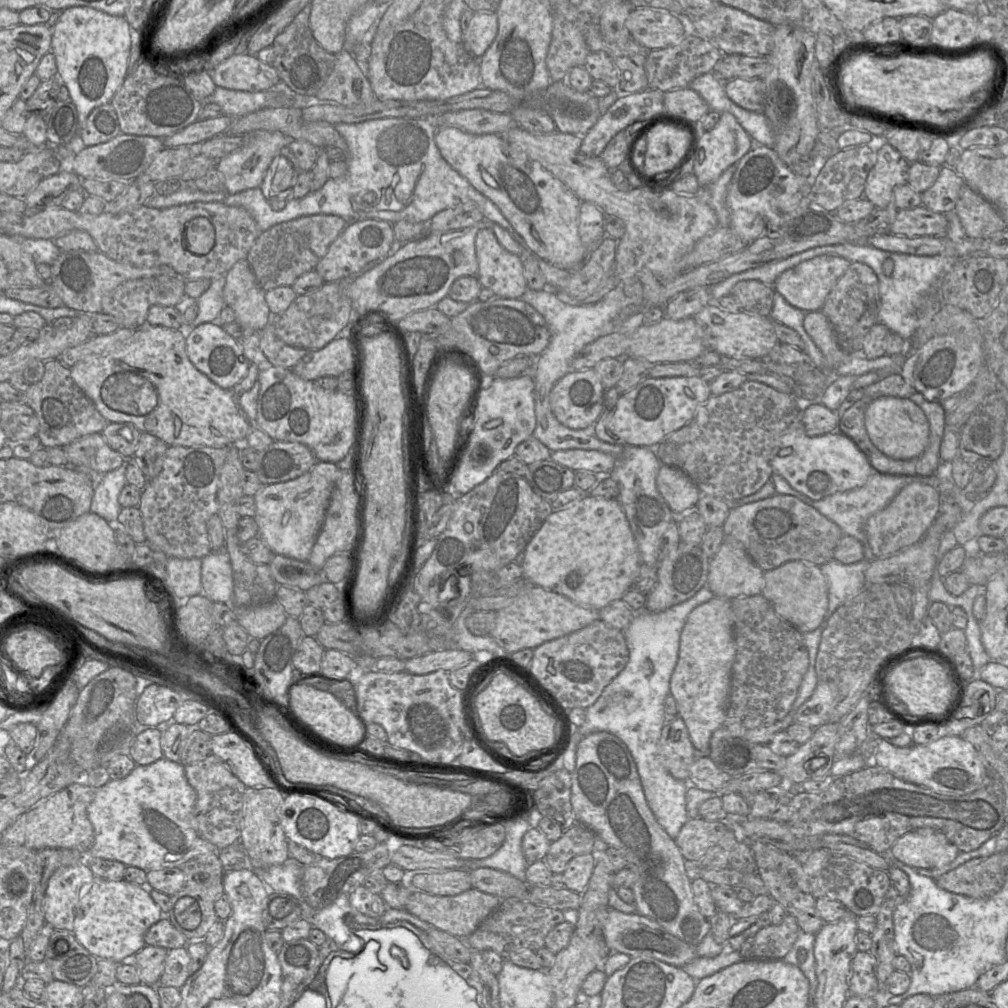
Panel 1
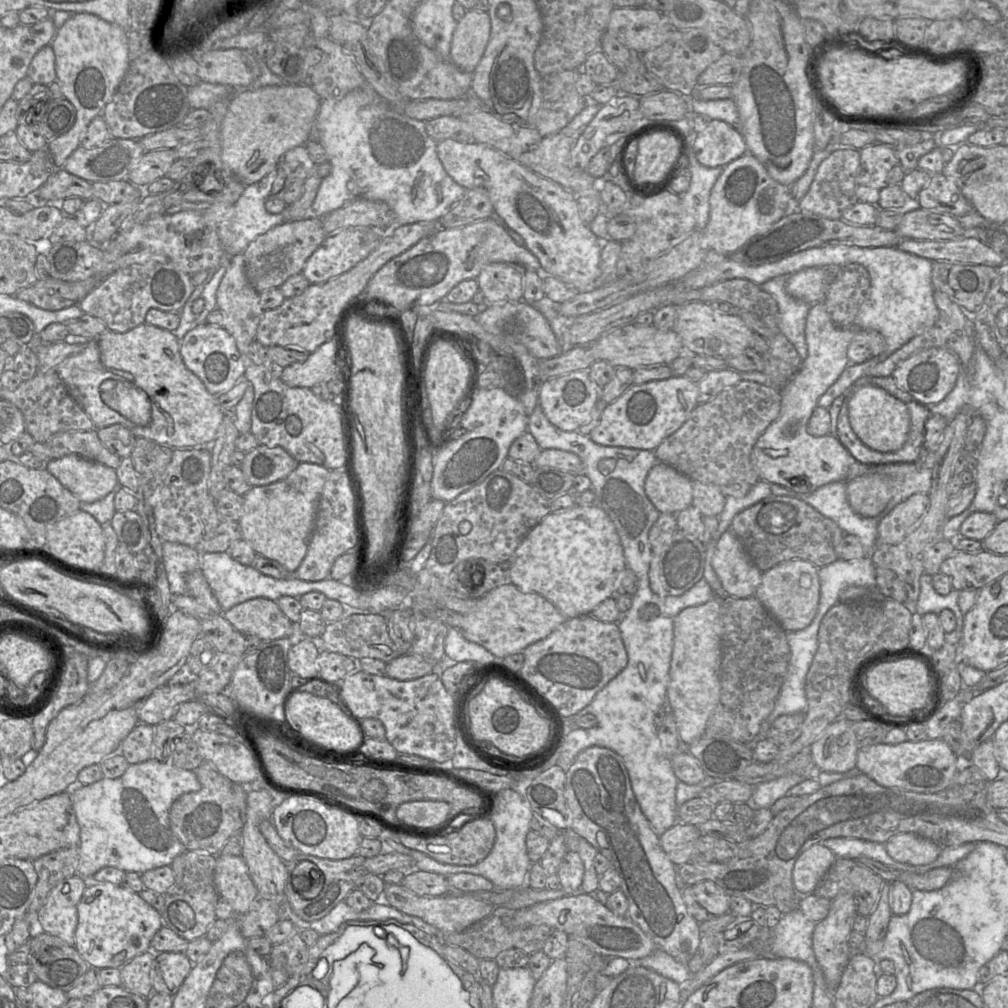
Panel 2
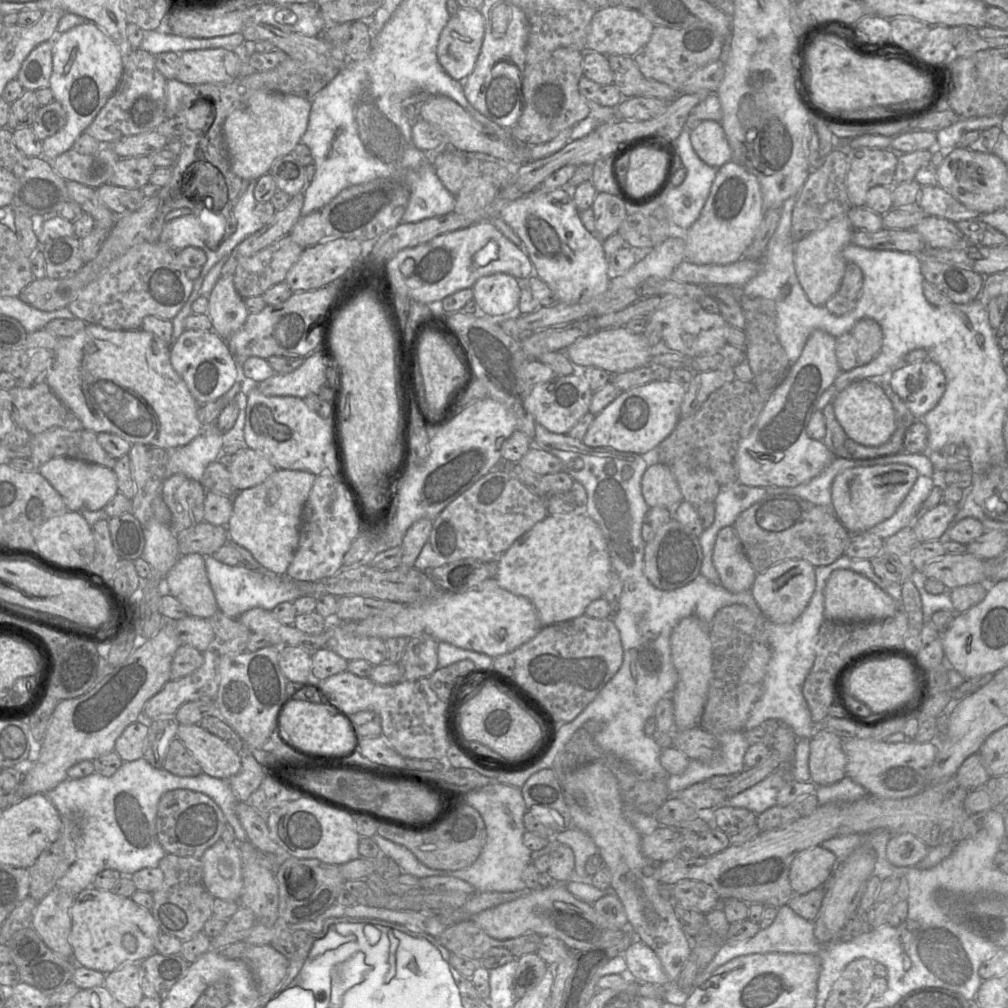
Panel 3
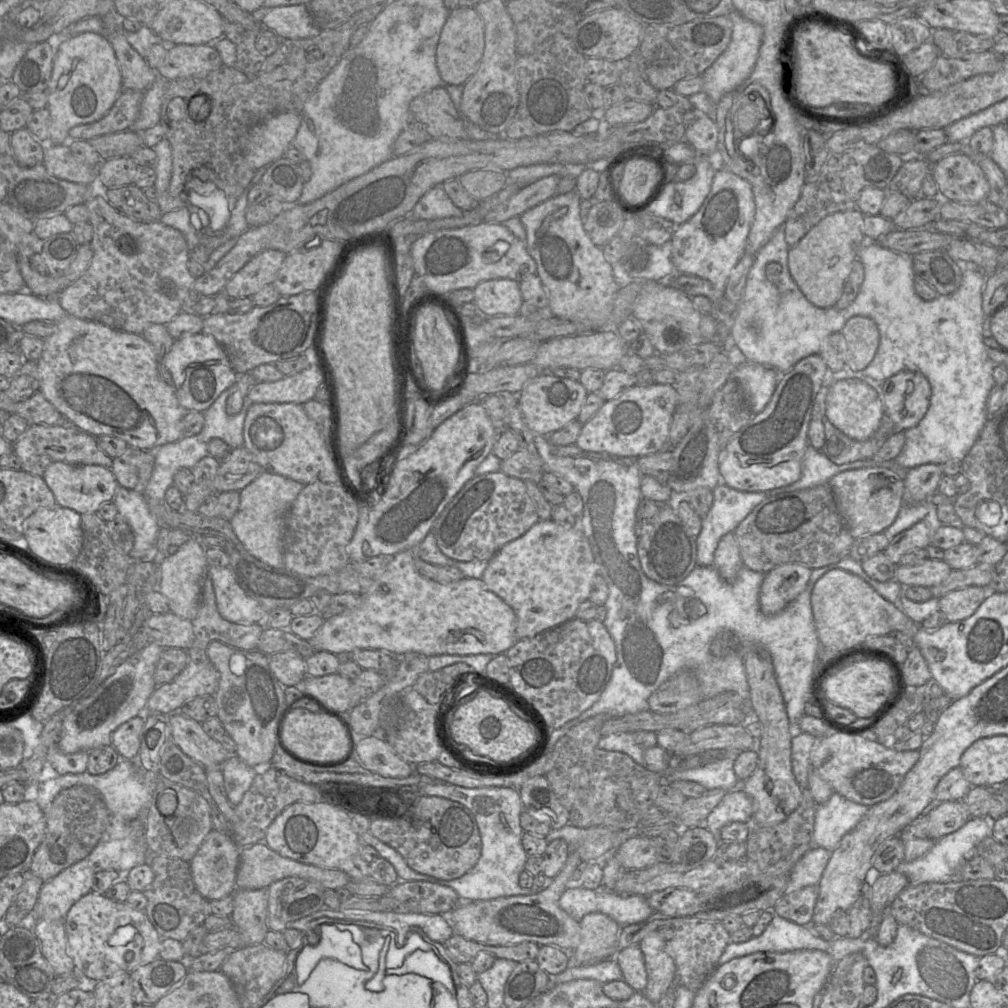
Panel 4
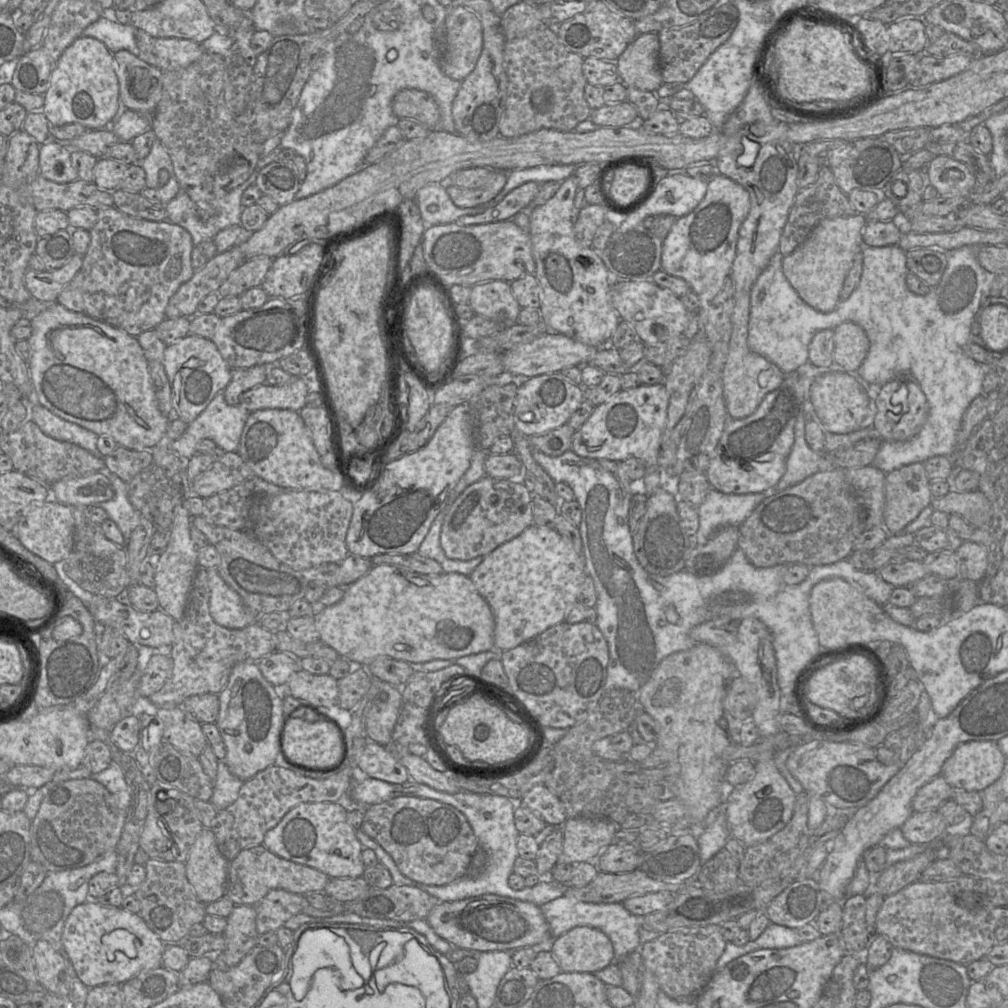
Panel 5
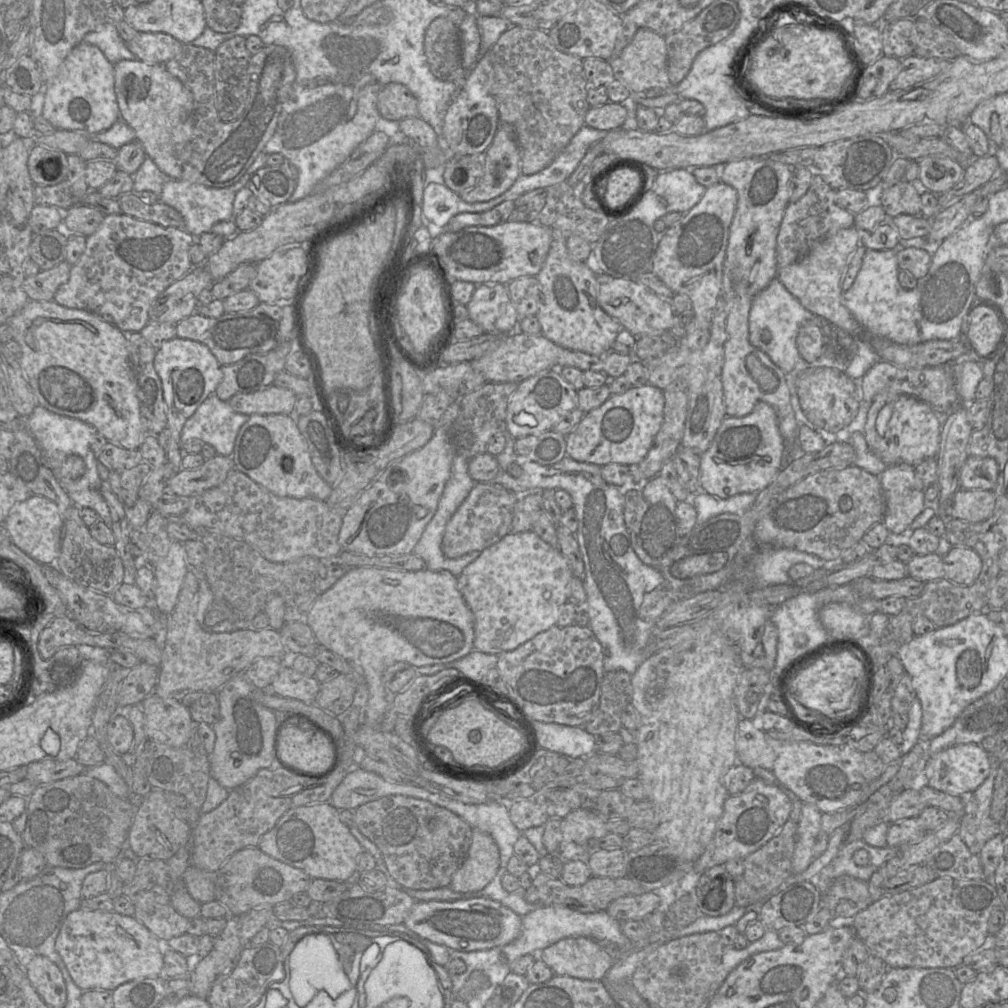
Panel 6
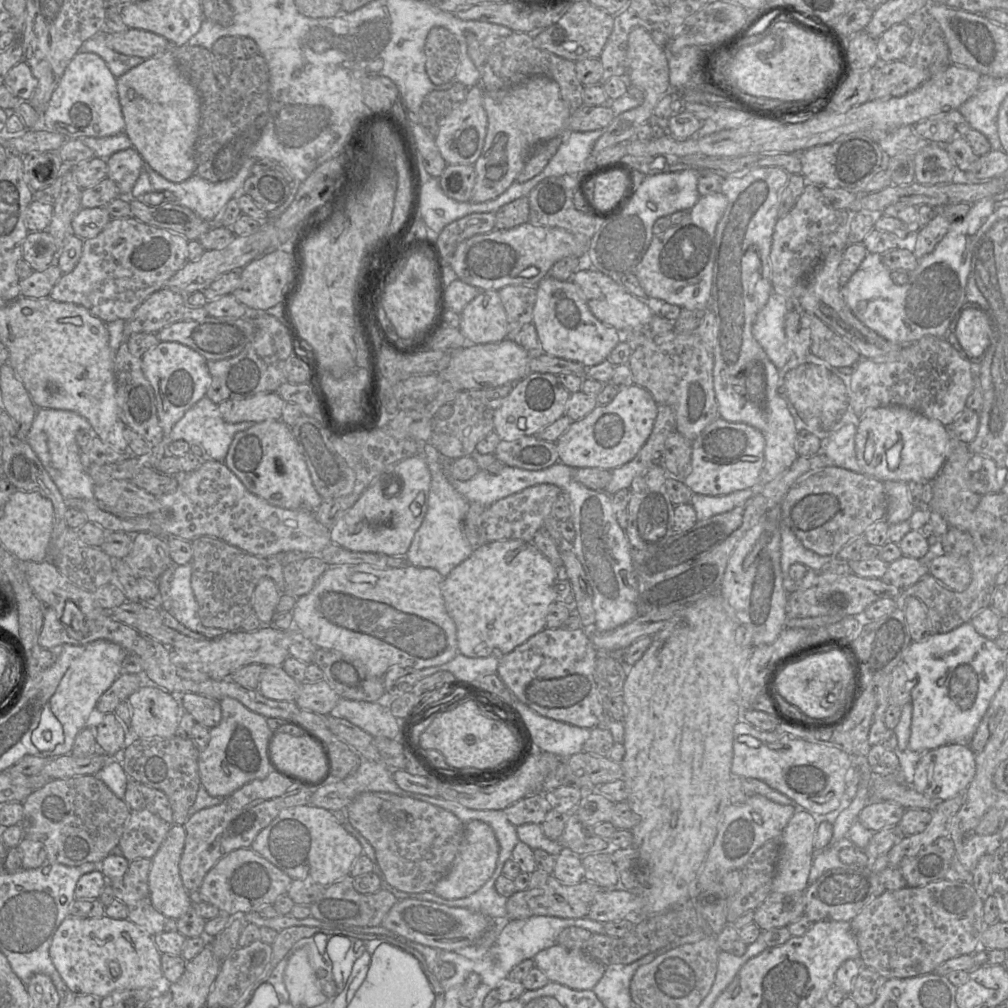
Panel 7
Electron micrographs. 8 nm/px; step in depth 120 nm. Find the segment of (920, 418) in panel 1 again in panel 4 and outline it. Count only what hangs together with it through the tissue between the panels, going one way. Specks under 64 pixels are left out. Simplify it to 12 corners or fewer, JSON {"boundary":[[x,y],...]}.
{"boundary":[[857,378],[832,380],[828,420],[862,441],[878,429],[884,406]]}

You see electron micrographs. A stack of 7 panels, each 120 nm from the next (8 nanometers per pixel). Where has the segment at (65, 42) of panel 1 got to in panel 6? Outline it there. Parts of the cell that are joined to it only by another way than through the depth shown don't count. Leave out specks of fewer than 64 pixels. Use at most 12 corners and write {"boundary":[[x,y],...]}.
{"boundary":[[81,41],[38,108],[57,130],[120,118],[114,65]]}

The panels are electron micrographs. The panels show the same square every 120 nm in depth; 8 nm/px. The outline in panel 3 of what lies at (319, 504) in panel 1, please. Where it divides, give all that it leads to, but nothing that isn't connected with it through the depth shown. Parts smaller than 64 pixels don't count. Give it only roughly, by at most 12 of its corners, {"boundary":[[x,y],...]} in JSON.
{"boundary":[[277,469],[234,494],[229,539],[286,575],[315,479]]}

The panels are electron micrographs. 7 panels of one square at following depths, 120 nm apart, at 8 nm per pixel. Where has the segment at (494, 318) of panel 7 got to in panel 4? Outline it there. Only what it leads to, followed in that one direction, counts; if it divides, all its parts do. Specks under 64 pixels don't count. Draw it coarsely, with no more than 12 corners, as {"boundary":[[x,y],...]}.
{"boundary":[[493,279],[474,289],[485,317],[519,314],[519,282]]}

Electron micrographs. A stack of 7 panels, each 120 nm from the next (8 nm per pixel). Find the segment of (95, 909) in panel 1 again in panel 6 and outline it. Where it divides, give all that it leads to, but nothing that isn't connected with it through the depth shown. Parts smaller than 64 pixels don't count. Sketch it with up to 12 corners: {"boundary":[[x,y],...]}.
{"boundary":[[79,908],[55,941],[83,991],[162,975],[134,916]]}

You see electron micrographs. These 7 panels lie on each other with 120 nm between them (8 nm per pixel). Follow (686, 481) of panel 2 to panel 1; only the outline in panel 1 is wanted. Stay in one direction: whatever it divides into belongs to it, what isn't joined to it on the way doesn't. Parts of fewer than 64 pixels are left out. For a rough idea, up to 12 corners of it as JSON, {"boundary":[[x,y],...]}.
{"boundary":[[662,464],[656,486],[674,514],[696,510],[700,490]]}

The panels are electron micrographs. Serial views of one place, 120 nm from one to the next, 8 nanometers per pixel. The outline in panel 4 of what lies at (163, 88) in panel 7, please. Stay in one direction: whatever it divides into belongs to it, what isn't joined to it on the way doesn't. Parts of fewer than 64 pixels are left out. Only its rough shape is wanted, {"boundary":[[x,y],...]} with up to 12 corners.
{"boundary":[[125,17],[102,18],[123,89],[146,91],[158,74],[127,41]]}

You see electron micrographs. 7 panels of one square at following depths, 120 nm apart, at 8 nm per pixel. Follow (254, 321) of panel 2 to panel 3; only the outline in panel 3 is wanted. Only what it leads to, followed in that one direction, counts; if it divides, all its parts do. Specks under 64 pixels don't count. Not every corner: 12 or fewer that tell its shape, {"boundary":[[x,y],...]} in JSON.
{"boundary":[[221,275],[208,297],[212,330],[227,341],[249,312]]}

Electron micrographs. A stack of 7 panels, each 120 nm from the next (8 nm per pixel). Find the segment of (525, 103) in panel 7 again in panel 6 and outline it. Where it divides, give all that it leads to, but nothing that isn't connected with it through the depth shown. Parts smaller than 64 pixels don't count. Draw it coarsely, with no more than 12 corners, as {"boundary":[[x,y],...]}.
{"boundary":[[501,122],[482,155],[483,177],[459,196],[487,202],[520,172],[515,131]]}

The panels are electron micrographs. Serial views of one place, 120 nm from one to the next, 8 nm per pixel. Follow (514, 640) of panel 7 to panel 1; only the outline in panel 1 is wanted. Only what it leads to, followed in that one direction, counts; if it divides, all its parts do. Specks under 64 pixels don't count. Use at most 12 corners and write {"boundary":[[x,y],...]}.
{"boundary":[[618,500],[554,510],[523,577],[600,611],[642,561]]}

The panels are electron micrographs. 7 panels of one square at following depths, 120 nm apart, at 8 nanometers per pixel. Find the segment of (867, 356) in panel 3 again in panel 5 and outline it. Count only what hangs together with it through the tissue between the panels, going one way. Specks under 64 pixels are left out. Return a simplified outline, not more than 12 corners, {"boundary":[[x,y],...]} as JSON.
{"boundary":[[857,323],[834,329],[834,363],[858,370],[869,339]]}

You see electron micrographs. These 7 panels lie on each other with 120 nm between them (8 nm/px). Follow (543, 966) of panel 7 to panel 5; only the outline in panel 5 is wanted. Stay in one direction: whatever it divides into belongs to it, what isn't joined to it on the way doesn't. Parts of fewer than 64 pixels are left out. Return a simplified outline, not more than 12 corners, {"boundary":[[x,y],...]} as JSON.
{"boundary":[[575,927],[549,946],[563,972],[594,973],[615,962],[609,937]]}

